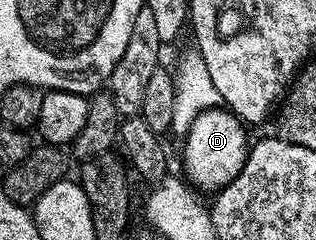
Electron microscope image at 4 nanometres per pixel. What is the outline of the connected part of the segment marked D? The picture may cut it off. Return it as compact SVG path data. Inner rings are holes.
M225 108L206 110L196 116L182 142L182 166L191 187L217 192L240 173L248 153L244 129L243 123Z

